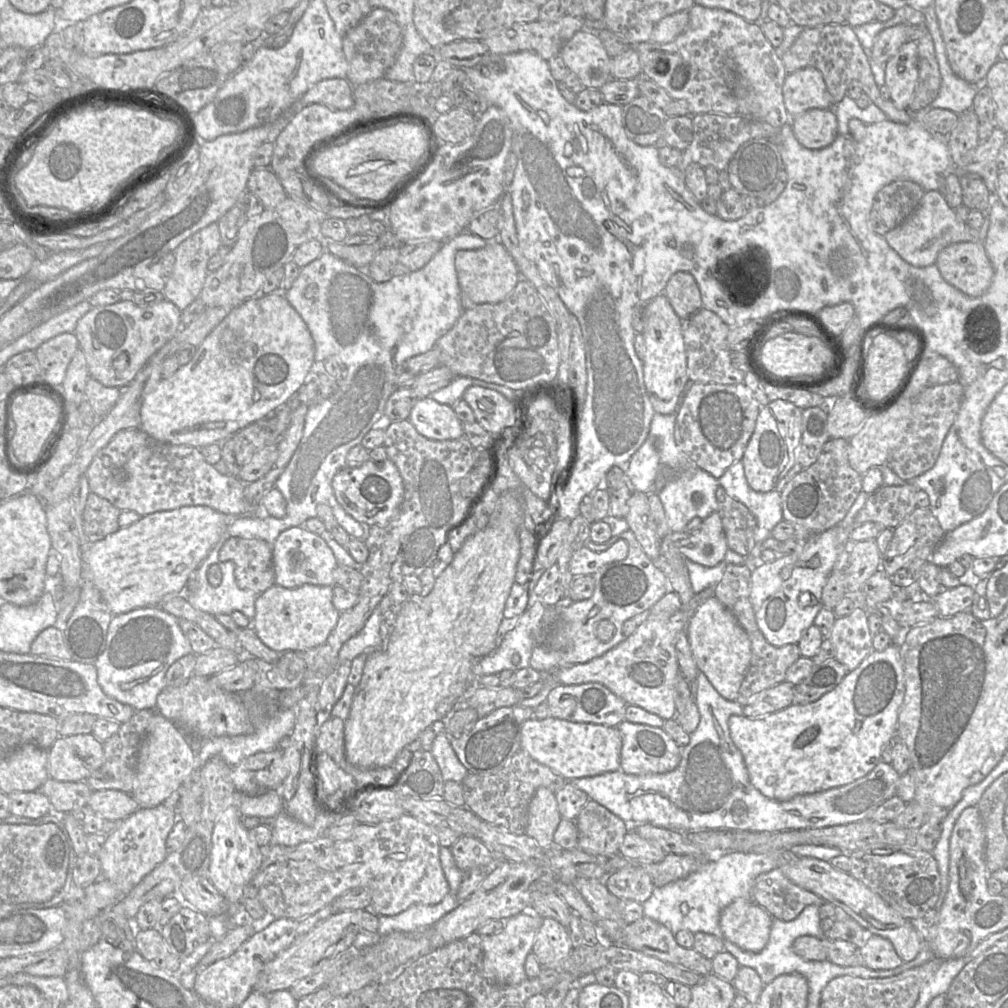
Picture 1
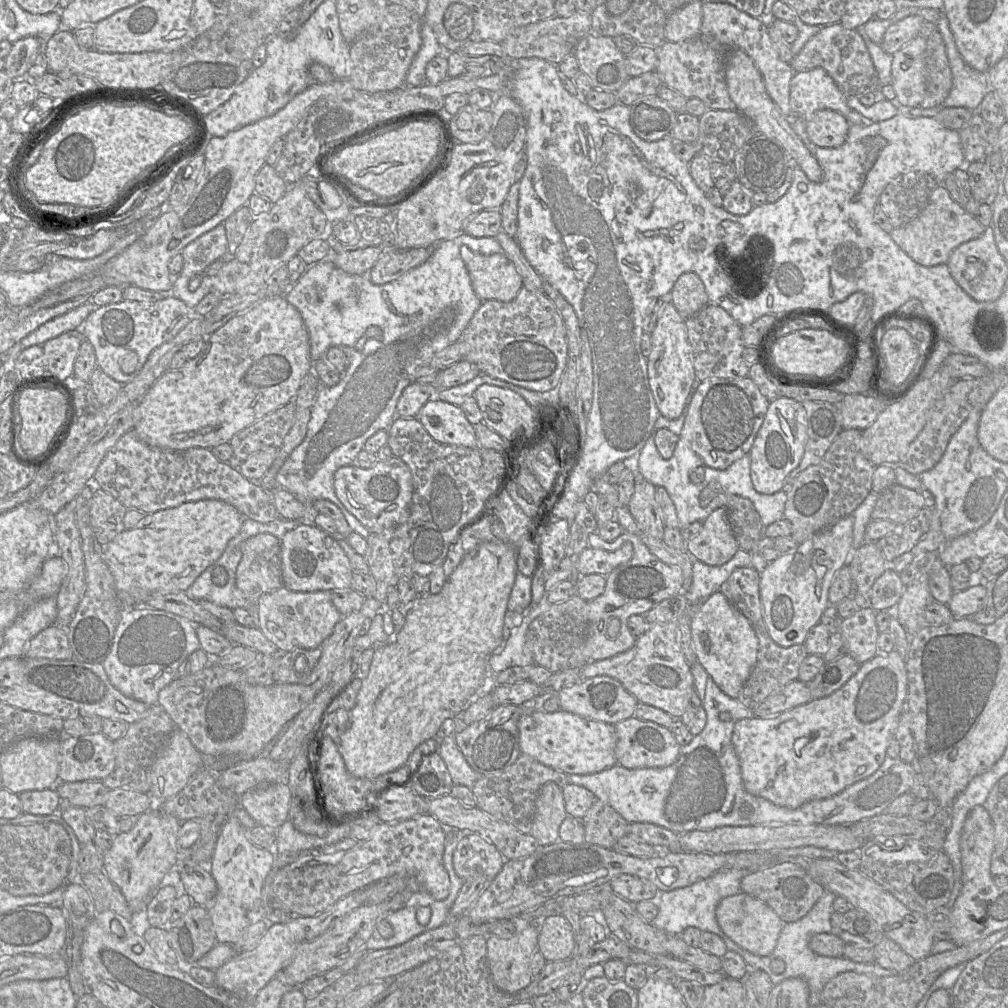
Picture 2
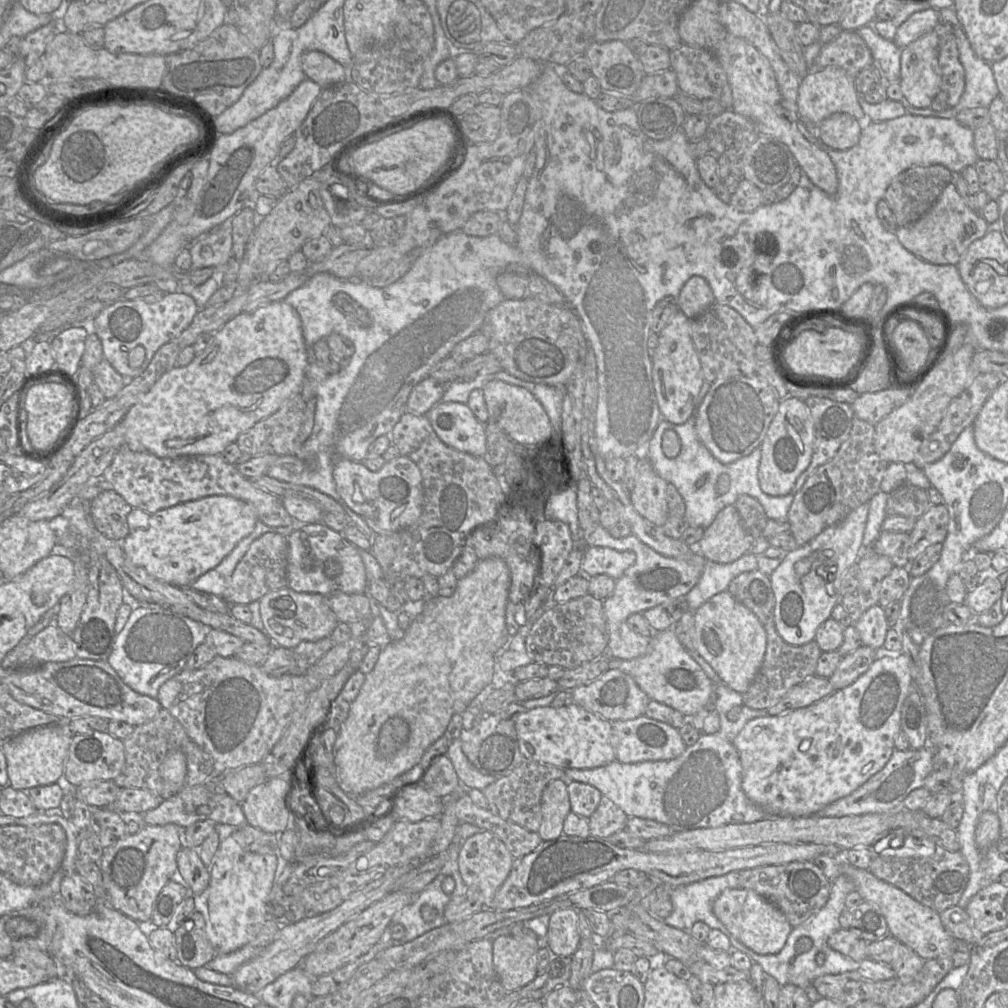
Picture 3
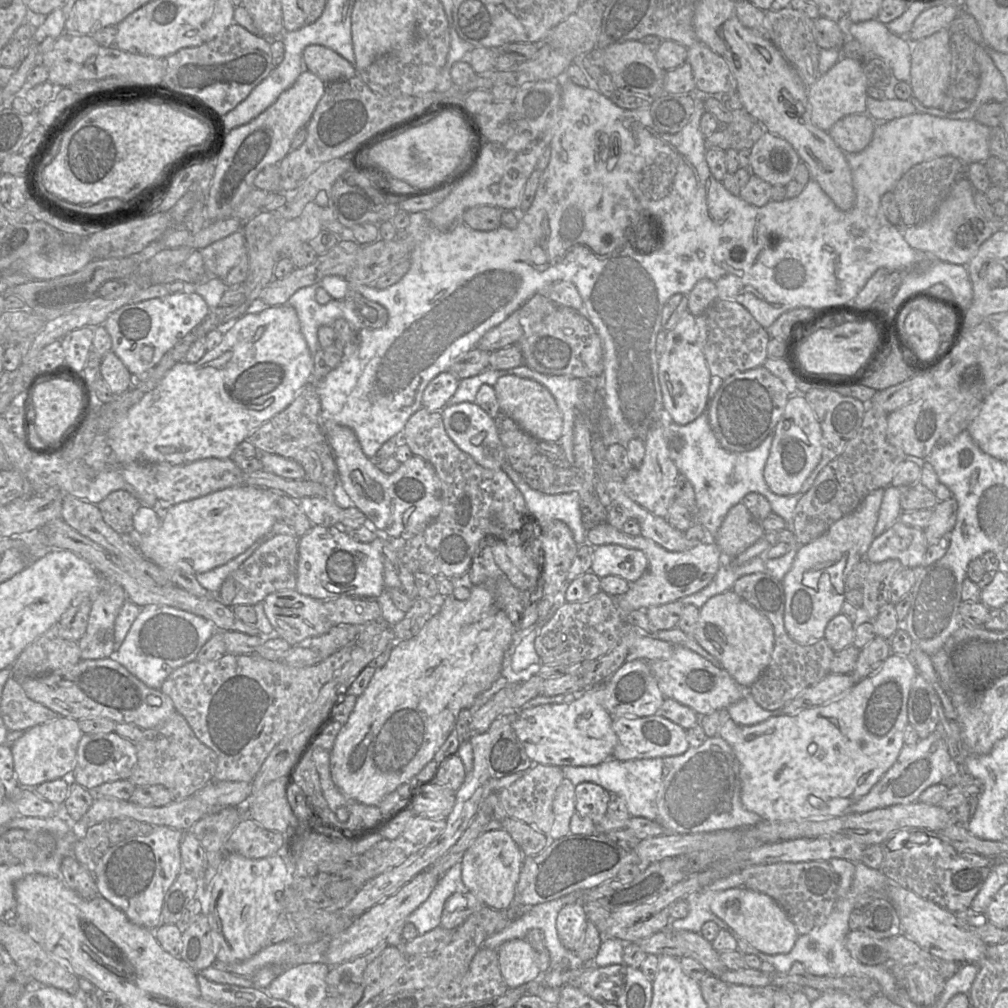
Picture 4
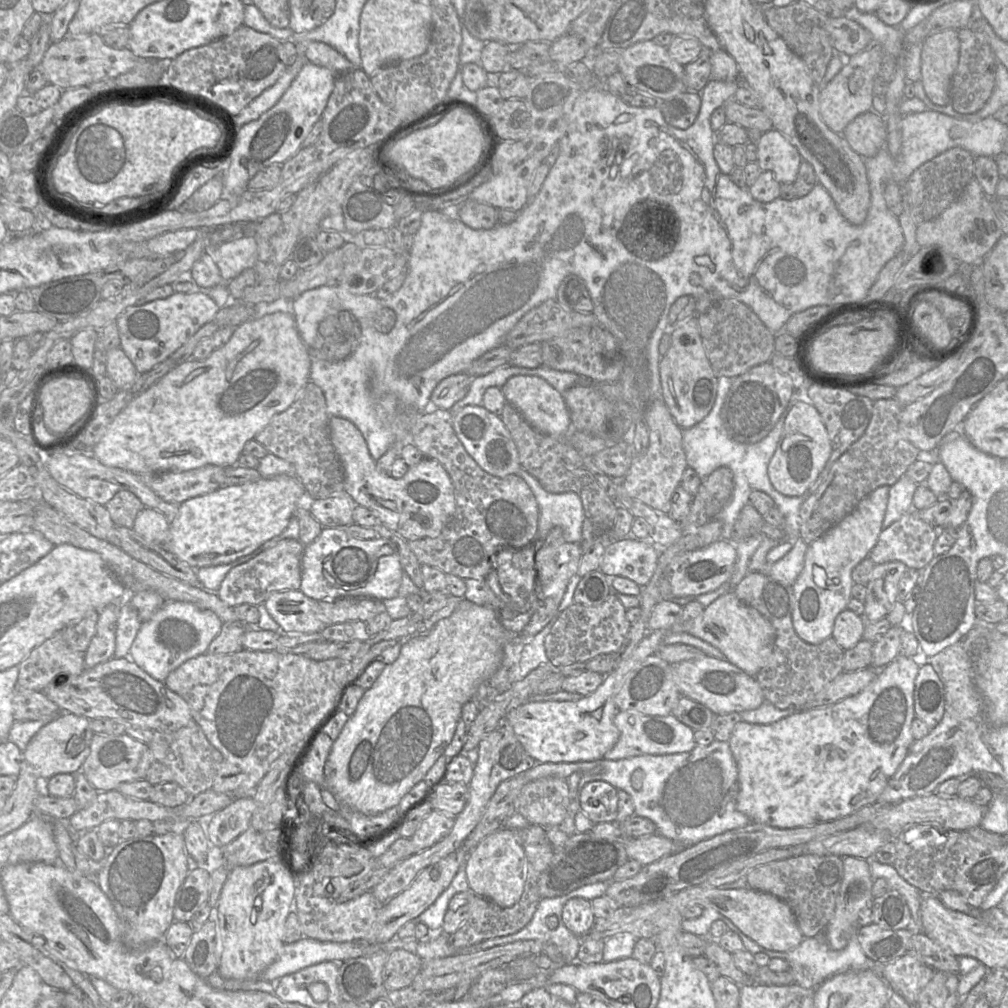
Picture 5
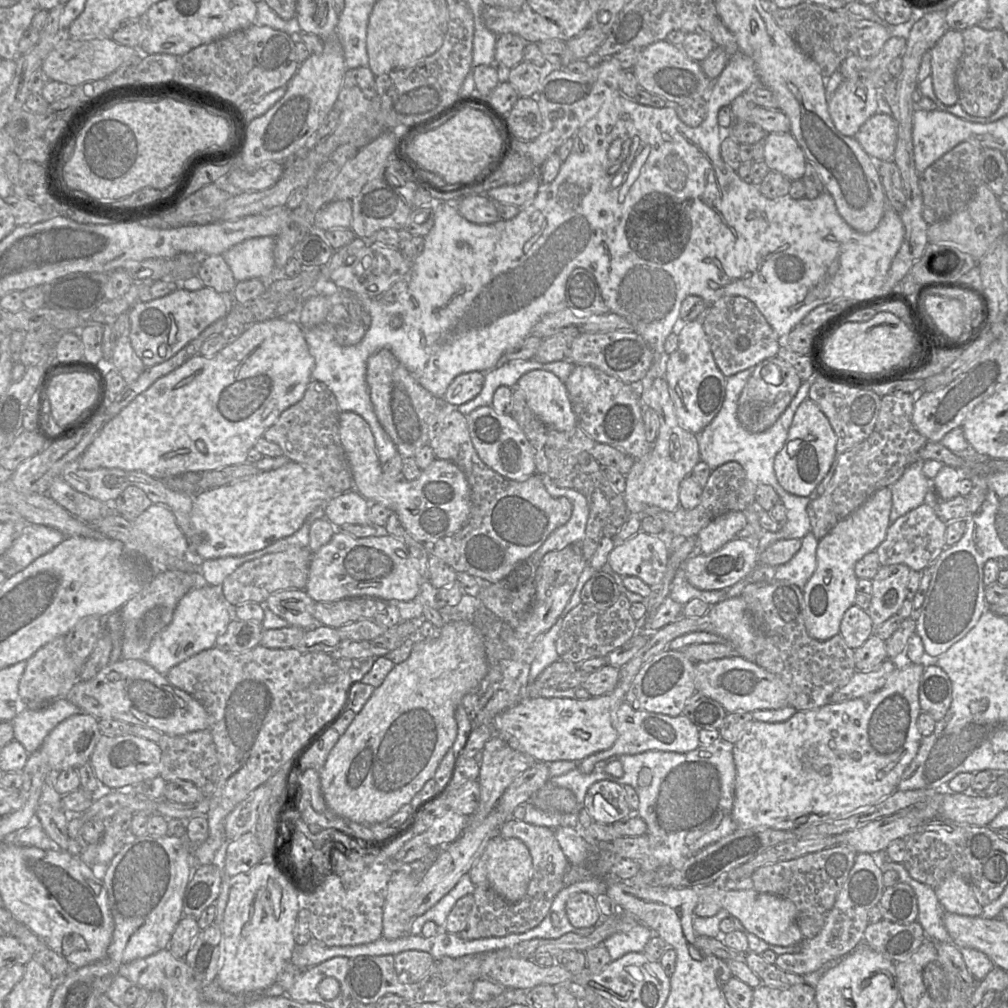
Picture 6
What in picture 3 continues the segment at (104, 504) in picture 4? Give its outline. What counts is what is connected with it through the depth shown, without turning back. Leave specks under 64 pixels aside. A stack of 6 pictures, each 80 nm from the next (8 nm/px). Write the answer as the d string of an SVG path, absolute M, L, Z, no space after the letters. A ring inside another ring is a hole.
M103 490L90 502L96 529L109 539L122 541L129 533L127 516L133 507L114 490Z

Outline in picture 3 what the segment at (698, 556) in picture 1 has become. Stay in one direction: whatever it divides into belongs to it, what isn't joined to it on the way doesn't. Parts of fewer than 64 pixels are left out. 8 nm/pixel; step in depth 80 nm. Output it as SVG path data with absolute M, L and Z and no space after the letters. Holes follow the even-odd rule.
M730 505L717 514L712 524L704 529L702 538L690 547L707 561L725 564L750 552L755 541L744 529L736 507Z

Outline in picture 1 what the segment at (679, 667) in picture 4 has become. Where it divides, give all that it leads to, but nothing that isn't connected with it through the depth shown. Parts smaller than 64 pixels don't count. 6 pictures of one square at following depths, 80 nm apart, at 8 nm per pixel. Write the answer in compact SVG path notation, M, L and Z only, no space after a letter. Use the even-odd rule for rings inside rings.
M709 587L693 598L684 609L666 620L650 619L638 625L636 631L603 655L586 663L555 670L550 675L559 685L580 685L590 682L600 683L624 700L628 705L639 706L664 720L671 720L676 714L674 686L679 672L676 639L686 630L697 609L711 596L714 587Z

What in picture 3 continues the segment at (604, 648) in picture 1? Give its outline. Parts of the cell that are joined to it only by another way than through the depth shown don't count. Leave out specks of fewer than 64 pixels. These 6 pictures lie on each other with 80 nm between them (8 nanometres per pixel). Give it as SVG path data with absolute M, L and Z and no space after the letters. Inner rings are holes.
M601 525L587 536L586 542L591 547L607 547L616 551L635 553L634 564L616 580L613 594L603 600L603 610L609 630L607 654L610 658L621 660L631 660L647 654L650 651L651 638L634 632L628 626L627 618L631 614L643 613L661 603L684 597L698 582L707 560L697 553L686 560L669 558L657 553L635 535L614 538Z

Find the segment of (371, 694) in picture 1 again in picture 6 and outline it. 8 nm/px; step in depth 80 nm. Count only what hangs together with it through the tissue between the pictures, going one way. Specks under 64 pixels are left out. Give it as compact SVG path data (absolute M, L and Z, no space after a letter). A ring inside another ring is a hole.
M448 622L439 629L439 637L435 639L425 639L424 641L413 644L409 658L400 664L396 664L389 672L382 685L375 688L363 709L357 713L346 732L340 736L338 742L329 753L324 767L320 771L320 784L323 797L328 807L337 815L360 824L372 825L386 821L396 814L404 805L409 804L413 797L423 788L426 782L434 778L441 760L454 744L458 732L455 710L461 703L462 698L467 693L474 691L486 677L488 672L488 662L483 636L480 630L471 622Z

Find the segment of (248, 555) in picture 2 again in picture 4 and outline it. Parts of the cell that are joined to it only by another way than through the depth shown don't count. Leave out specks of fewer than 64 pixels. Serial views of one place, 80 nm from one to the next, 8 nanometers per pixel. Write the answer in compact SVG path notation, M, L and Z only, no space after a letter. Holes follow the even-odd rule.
M280 534L262 544L223 582L217 597L228 607L254 606L266 596L282 590L295 590L297 582L298 540L296 536Z

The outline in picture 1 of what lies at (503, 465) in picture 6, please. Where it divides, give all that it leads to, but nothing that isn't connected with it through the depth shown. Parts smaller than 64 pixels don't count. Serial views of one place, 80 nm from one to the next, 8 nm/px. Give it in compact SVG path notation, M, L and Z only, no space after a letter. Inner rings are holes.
M430 397L418 399L407 419L421 435L431 440L453 440L464 435L463 423L453 408Z

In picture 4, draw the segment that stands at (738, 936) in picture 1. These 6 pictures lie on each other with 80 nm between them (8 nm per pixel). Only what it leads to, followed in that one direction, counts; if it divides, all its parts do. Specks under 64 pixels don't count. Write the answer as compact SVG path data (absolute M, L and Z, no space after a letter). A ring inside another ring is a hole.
M735 887L714 894L710 910L743 939L765 954L788 953L799 936L786 911L770 896L746 887Z

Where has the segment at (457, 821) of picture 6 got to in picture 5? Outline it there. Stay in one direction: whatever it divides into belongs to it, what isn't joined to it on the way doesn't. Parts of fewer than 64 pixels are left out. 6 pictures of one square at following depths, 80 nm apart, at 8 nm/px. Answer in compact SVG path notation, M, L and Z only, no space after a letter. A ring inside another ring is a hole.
M433 811L423 820L411 837L411 855L422 852L435 845L450 833L454 823L455 817L443 812Z

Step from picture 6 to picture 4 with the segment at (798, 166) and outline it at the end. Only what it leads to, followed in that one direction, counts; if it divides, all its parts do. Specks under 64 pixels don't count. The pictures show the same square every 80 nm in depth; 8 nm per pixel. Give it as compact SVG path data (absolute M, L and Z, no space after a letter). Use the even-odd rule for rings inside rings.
M767 131L750 149L750 171L772 186L786 186L800 161L791 144Z

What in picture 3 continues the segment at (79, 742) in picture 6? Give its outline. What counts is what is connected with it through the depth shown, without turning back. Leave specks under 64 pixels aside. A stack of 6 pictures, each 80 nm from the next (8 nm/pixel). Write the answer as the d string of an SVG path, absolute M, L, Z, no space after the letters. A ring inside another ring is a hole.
M66 721L61 724L38 727L25 731L9 740L6 740L1 749L6 757L9 786L16 790L26 791L28 789L47 786L63 777L64 765L68 756L68 750L73 733L66 726Z

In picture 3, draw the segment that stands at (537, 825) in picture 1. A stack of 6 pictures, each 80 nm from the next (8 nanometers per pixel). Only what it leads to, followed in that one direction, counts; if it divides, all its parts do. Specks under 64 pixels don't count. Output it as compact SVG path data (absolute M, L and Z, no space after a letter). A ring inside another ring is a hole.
M562 780L551 781L541 798L542 822L538 834L543 841L551 841L563 835L563 824L571 812L567 784Z

